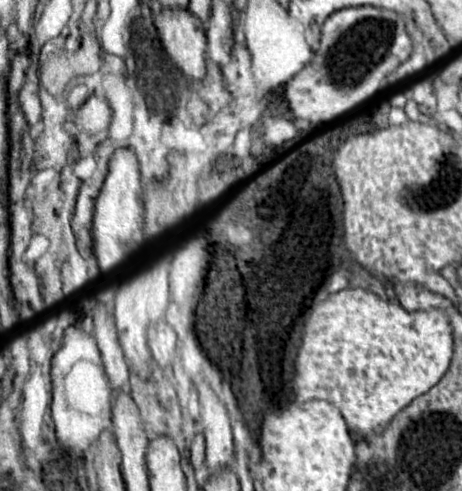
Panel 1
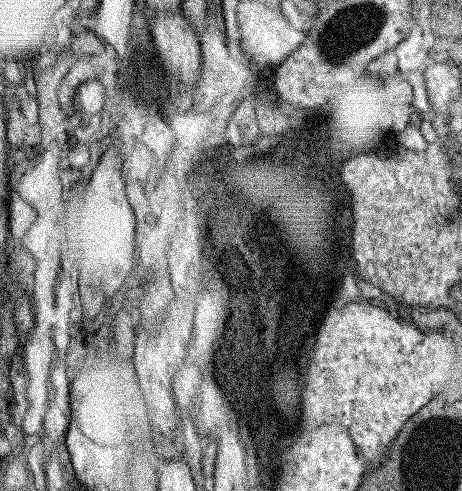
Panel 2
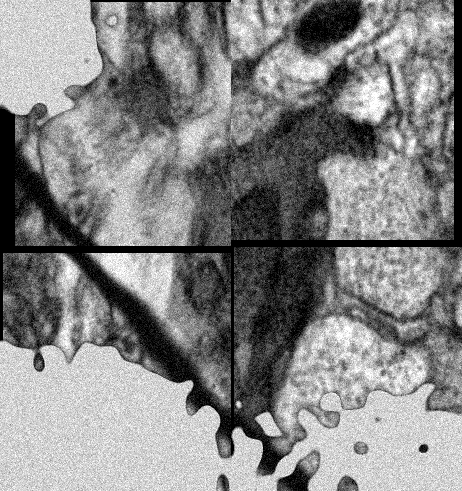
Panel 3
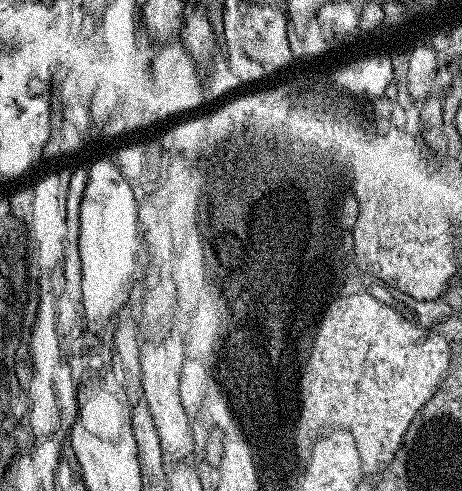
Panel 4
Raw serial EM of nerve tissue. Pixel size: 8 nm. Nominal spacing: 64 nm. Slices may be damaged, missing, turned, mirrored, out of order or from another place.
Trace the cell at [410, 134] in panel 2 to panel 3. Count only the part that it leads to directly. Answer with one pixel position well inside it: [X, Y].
[394, 139]

